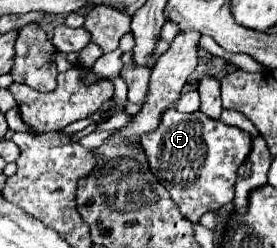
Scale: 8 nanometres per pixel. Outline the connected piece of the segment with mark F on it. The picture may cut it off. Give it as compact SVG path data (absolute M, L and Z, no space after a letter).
M172 107L162 115L160 127L142 137L142 147L146 149L150 169L180 211L190 221L198 221L206 211L216 211L234 199L236 173L250 153L250 141L250 135L242 129L210 119L202 111L180 113Z

